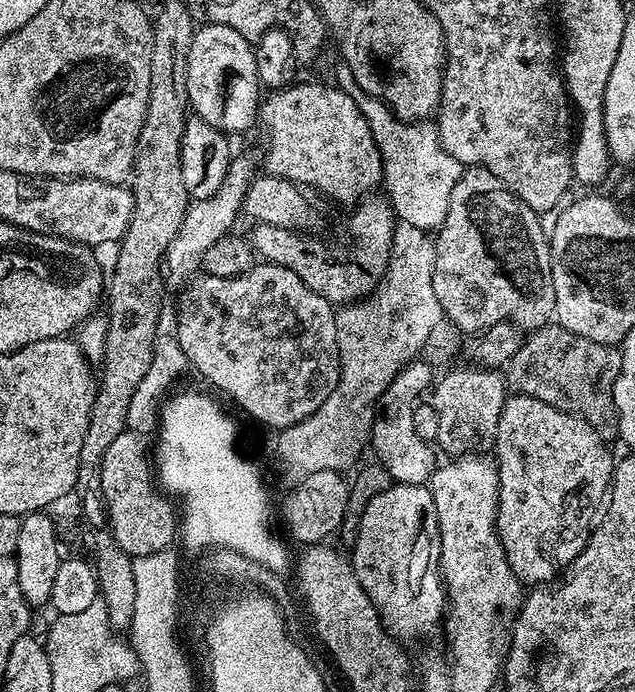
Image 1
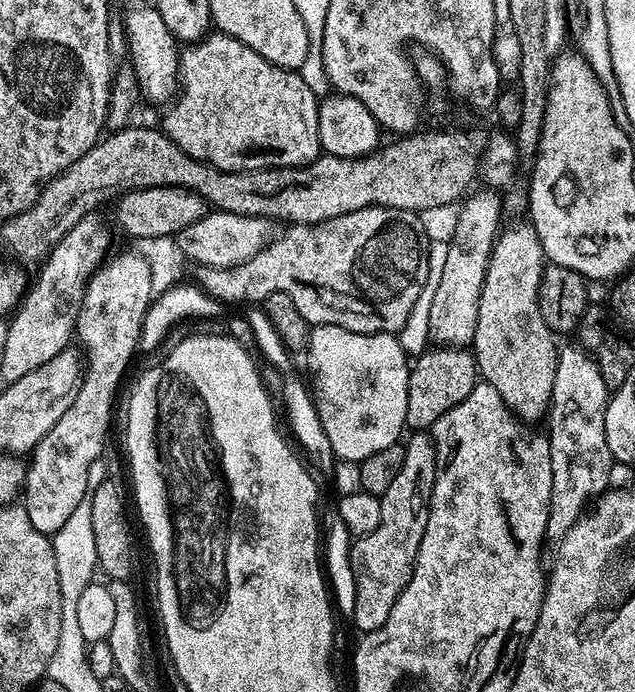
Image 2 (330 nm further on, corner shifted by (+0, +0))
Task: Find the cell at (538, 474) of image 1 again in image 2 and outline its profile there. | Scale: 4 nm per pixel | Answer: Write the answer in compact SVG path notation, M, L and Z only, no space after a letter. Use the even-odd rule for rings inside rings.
M531 226L504 228L497 235L485 272L477 329L471 343L483 383L494 386L512 415L524 422L543 416L545 419L554 390L557 337L540 309L540 279L545 267L540 239Z

